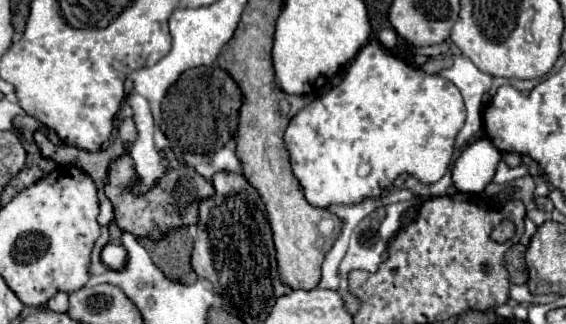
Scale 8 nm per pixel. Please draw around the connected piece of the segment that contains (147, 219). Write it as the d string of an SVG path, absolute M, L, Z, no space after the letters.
M164 148L166 160L168 160L168 170L166 174L158 180L156 186L152 186L146 192L134 194L134 160L126 152L120 158L116 158L110 164L108 170L108 182L106 182L106 196L114 204L114 220L120 226L120 230L130 232L134 236L152 236L152 238L162 238L168 228L182 228L198 222L198 202L214 194L214 186L210 180L200 176L196 168L188 164L180 164L178 158L170 148Z

